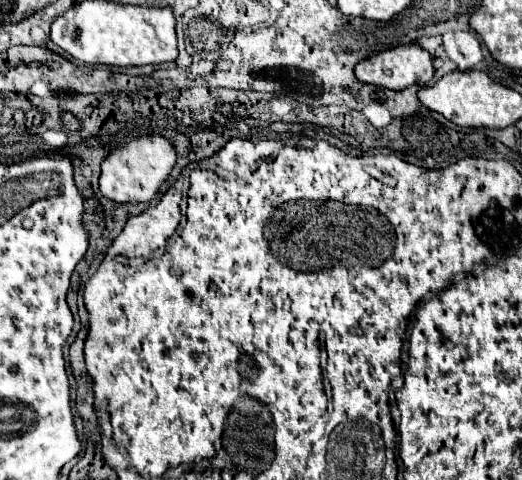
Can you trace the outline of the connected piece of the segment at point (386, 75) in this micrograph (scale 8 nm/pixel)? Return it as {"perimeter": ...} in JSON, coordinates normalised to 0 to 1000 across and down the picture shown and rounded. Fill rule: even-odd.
{"perimeter":[[[776,92],[688,129],[680,138],[680,158],[695,175],[776,188],[791,175],[818,175],[830,163],[830,129],[807,96]]]}

